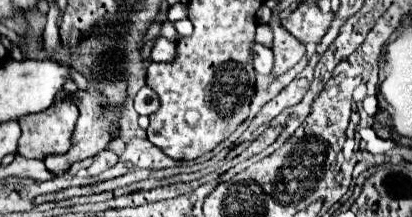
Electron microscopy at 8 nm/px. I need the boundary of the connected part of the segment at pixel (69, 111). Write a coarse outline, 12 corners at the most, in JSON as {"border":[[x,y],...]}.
{"border":[[58,101],[20,117],[18,153],[34,159],[70,149],[78,109]]}

